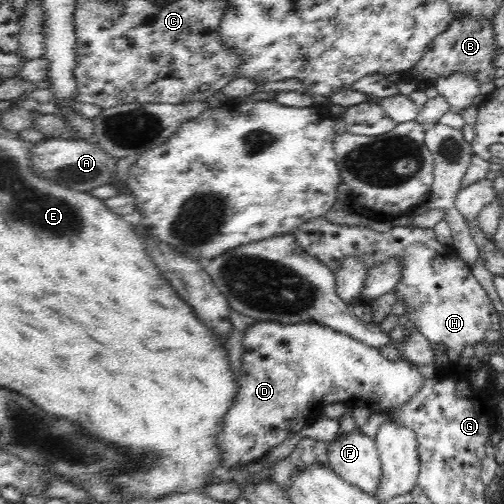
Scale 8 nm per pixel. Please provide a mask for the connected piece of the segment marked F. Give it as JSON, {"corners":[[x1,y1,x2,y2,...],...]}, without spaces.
{"corners":[[356,426,350,432,338,433,333,440,326,442,325,448,330,469,346,483,374,496,382,478,375,438]]}

